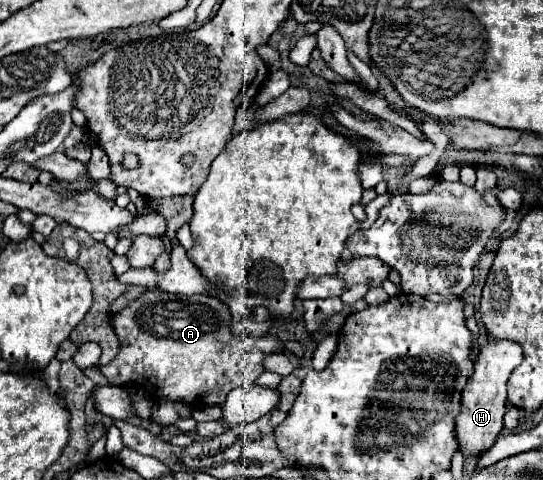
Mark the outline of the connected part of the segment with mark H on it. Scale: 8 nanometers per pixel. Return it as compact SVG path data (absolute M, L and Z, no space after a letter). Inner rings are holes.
M489 339L481 349L475 373L469 377L463 395L461 395L461 411L455 419L455 435L459 441L459 449L465 455L487 451L503 429L503 415L507 411L507 379L511 371L523 361L523 351L519 343L509 339Z

